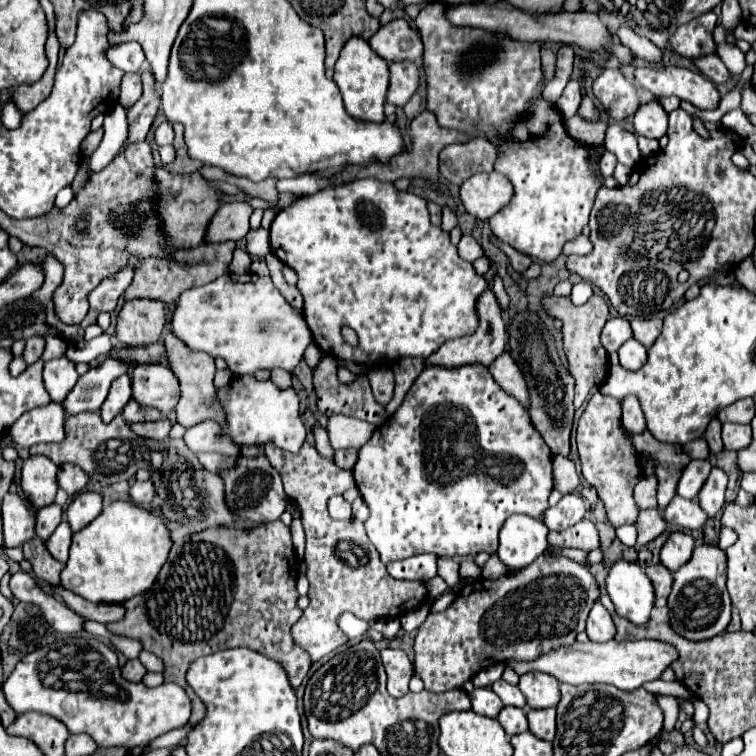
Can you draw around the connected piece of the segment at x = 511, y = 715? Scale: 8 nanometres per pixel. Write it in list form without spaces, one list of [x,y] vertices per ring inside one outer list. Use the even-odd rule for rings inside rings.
[[[504,706],[502,712],[498,714],[498,722],[506,730],[508,736],[520,734],[528,730],[528,720],[526,720],[526,710],[516,708],[516,706]]]

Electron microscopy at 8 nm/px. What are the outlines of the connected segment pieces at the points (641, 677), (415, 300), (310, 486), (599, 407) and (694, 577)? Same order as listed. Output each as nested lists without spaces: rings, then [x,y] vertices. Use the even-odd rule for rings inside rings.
[[[634,640],[634,642],[574,642],[568,646],[558,646],[556,650],[550,650],[548,654],[542,654],[534,660],[506,660],[504,664],[512,668],[518,676],[526,672],[546,672],[552,674],[558,682],[566,682],[572,686],[578,684],[614,684],[620,690],[634,690],[640,688],[648,680],[660,678],[664,668],[668,668],[678,658],[678,652],[658,640]]]
[[[364,178],[364,180],[354,180],[350,184],[338,186],[338,188],[328,188],[328,190],[320,190],[312,196],[298,196],[294,200],[292,206],[284,208],[282,212],[276,214],[272,226],[270,226],[270,242],[272,242],[272,252],[290,268],[296,270],[298,274],[298,290],[304,298],[304,306],[302,306],[302,314],[304,320],[308,322],[312,334],[314,334],[314,342],[320,346],[320,350],[328,356],[336,356],[340,360],[352,360],[364,366],[378,366],[382,360],[390,360],[396,362],[398,358],[406,358],[406,356],[430,356],[432,352],[436,352],[446,340],[450,338],[460,338],[460,336],[468,336],[470,332],[474,332],[478,328],[478,316],[476,316],[476,300],[480,298],[480,294],[490,286],[490,282],[486,282],[482,276],[478,276],[472,268],[472,264],[468,264],[466,260],[462,260],[456,252],[456,246],[450,242],[448,232],[436,228],[430,224],[430,216],[426,210],[426,200],[412,194],[412,192],[402,192],[396,190],[394,184],[390,182],[380,182],[376,178]],[[342,326],[352,328],[358,334],[360,346],[352,348],[346,344],[346,340],[342,338]]]
[[[264,444],[264,452],[272,466],[280,472],[284,490],[290,500],[294,500],[302,510],[302,526],[306,534],[306,576],[310,580],[310,606],[303,611],[300,620],[292,626],[292,638],[300,642],[310,654],[312,662],[330,654],[348,642],[348,636],[338,628],[338,616],[352,612],[362,620],[378,618],[400,618],[406,612],[418,608],[429,596],[425,583],[420,580],[396,580],[386,572],[386,566],[378,558],[378,550],[370,544],[364,524],[356,520],[334,522],[328,514],[328,498],[334,494],[344,494],[354,486],[354,476],[350,470],[338,468],[334,462],[322,458],[314,446],[302,444],[298,454],[282,452],[274,444]],[[340,540],[360,544],[368,552],[366,566],[352,568],[348,562],[336,556],[336,546]]]
[[[596,392],[590,402],[586,404],[584,414],[578,420],[576,430],[576,442],[580,452],[580,464],[582,464],[582,476],[588,484],[592,484],[598,492],[598,498],[606,506],[608,520],[614,528],[624,524],[636,524],[638,508],[632,498],[632,490],[642,478],[640,464],[636,460],[634,448],[630,440],[622,434],[620,426],[620,400],[614,400],[610,396],[604,396]]]
[[[696,546],[690,562],[674,574],[672,592],[668,596],[670,626],[688,640],[708,640],[718,636],[730,624],[730,596],[726,590],[726,554],[718,546]]]

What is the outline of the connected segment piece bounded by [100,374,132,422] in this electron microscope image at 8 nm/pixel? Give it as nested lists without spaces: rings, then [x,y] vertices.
[[[120,376],[118,380],[114,380],[114,384],[110,386],[110,394],[106,398],[106,402],[102,404],[100,412],[102,412],[102,420],[110,422],[116,414],[122,412],[124,404],[132,398],[132,390],[130,390],[130,376]]]

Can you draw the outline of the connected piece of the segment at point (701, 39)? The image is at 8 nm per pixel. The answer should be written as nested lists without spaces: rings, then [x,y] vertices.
[[[706,12],[694,18],[688,24],[676,28],[674,36],[670,36],[670,48],[686,58],[698,58],[716,54],[716,44],[712,38],[712,30],[716,28],[718,16],[714,12]]]

